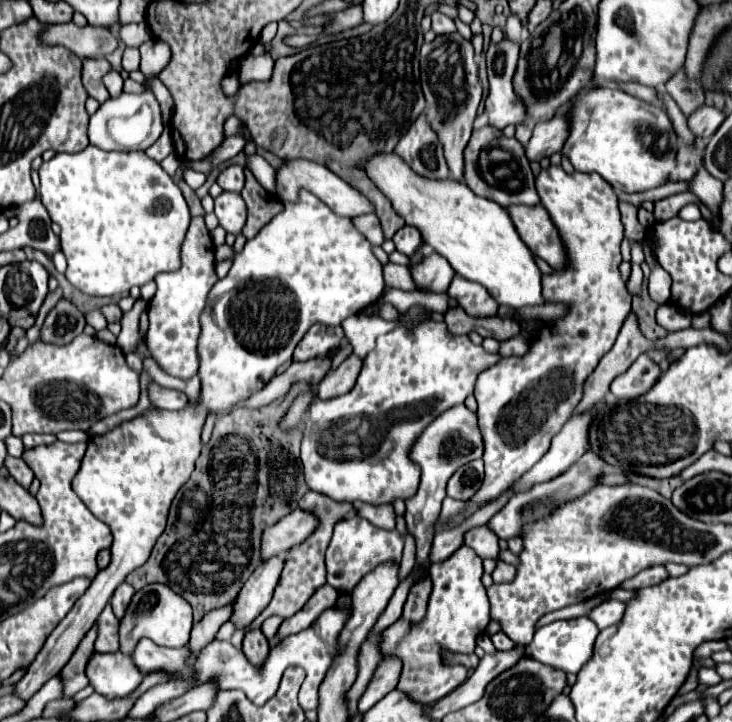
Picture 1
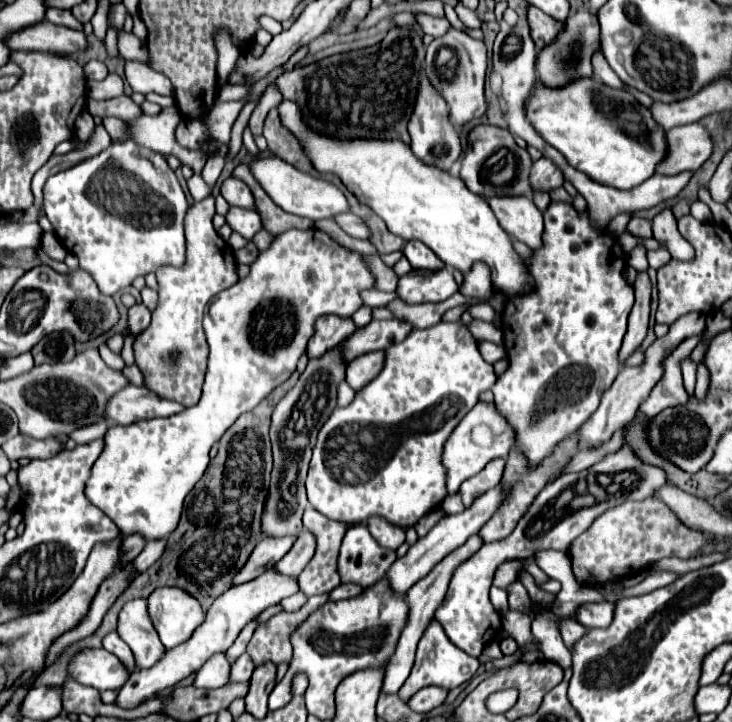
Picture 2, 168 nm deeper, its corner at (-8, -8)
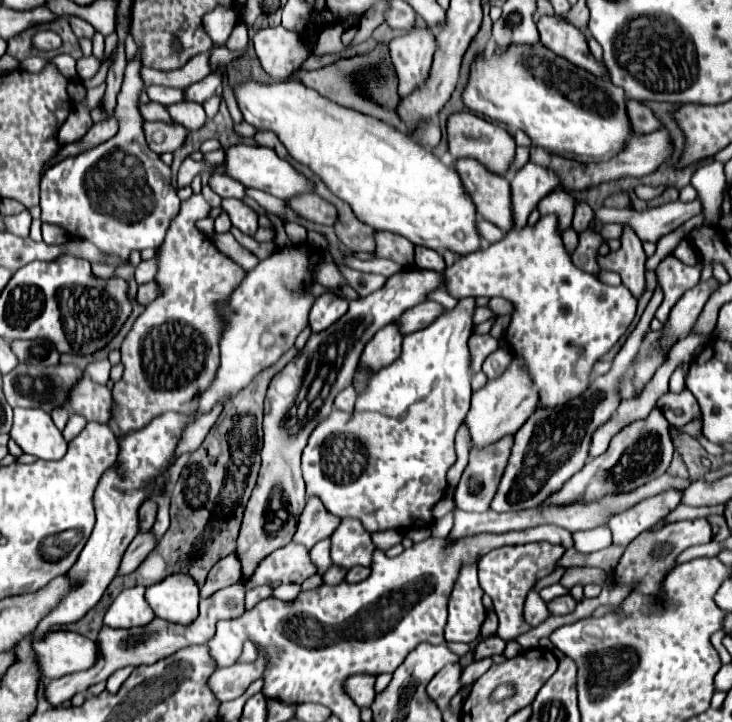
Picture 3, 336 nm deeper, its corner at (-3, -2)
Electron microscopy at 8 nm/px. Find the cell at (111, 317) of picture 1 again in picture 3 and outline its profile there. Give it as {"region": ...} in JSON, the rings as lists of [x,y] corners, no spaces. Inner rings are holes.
{"region":[[[148,282],[148,284],[144,284],[144,286],[138,288],[138,296],[136,296],[136,300],[138,300],[138,304],[146,306],[146,304],[152,302],[156,296],[158,296],[158,288],[154,286],[154,282]]]}

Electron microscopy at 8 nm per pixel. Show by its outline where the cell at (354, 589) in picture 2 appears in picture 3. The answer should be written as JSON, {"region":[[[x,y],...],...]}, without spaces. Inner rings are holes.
{"region":[[[354,566],[352,570],[348,570],[348,574],[346,574],[346,582],[348,584],[356,584],[356,582],[362,582],[362,580],[366,580],[370,576],[370,570],[366,570],[364,566],[362,568],[358,568],[358,566]]]}

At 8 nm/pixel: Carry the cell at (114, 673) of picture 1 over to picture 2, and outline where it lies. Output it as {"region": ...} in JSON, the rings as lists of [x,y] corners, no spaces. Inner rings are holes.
{"region":[[[83,648],[69,660],[67,678],[103,692],[121,688],[127,682],[129,672],[119,658],[105,648]]]}

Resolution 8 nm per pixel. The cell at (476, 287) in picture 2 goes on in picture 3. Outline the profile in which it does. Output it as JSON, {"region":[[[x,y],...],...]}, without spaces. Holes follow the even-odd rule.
{"region":[[[554,214],[542,216],[534,226],[526,224],[520,230],[510,230],[500,242],[490,244],[488,250],[478,250],[466,258],[456,258],[456,262],[444,270],[444,278],[448,294],[458,300],[468,296],[500,296],[514,306],[504,340],[512,346],[512,354],[524,362],[524,368],[540,398],[538,408],[558,408],[582,396],[594,378],[594,364],[610,352],[622,334],[626,334],[636,314],[634,296],[626,286],[608,286],[600,282],[598,276],[574,266],[572,256],[562,242],[558,216]]]}

